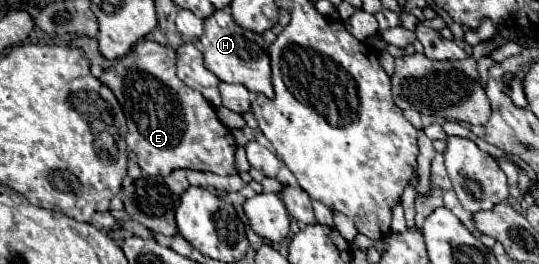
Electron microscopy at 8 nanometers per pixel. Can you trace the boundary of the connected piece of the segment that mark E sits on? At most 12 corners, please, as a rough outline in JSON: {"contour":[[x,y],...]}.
{"contour":[[142,39],[100,81],[146,175],[234,175],[236,143]]}

